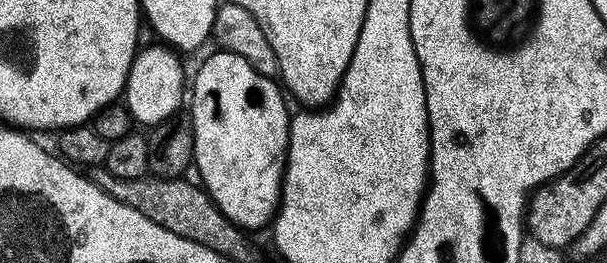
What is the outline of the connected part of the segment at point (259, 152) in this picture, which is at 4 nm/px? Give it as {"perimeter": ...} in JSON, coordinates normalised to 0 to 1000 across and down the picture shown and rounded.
{"perimeter":[[[354,194],[321,278],[321,342],[311,354],[311,441],[321,517],[318,639],[328,654],[333,715],[339,719],[349,772],[381,837],[382,856],[392,856],[402,878],[445,859],[460,802],[466,631],[473,620],[473,548],[479,510],[481,433],[473,430],[471,380],[468,342],[448,297],[430,285],[410,255],[404,224],[382,202]]]}

